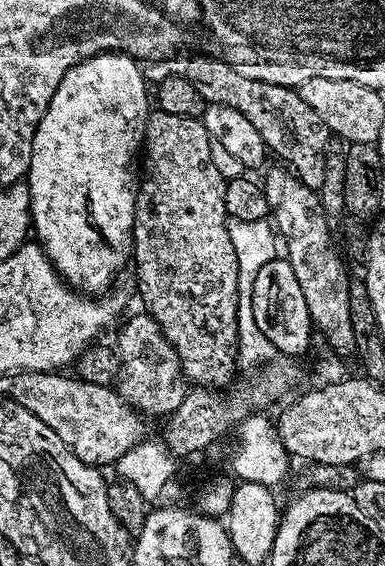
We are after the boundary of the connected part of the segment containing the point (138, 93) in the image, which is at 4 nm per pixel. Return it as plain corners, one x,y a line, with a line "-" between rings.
102,52
99,56
88,58
80,62
72,70
66,72
66,76
60,82
48,110
38,127
38,133
32,146
32,162
30,163
30,175
28,187
30,190
30,219
32,232
37,243
42,245
48,257
54,263
54,270
66,281
69,287
83,294
102,294
110,284
114,271
122,264
122,259
129,257
134,243
134,198
136,195
136,176
134,180
134,155
139,155
144,144
146,134
146,117
152,108
152,96
146,93
148,83
143,76
143,69
139,61
125,56
122,52

